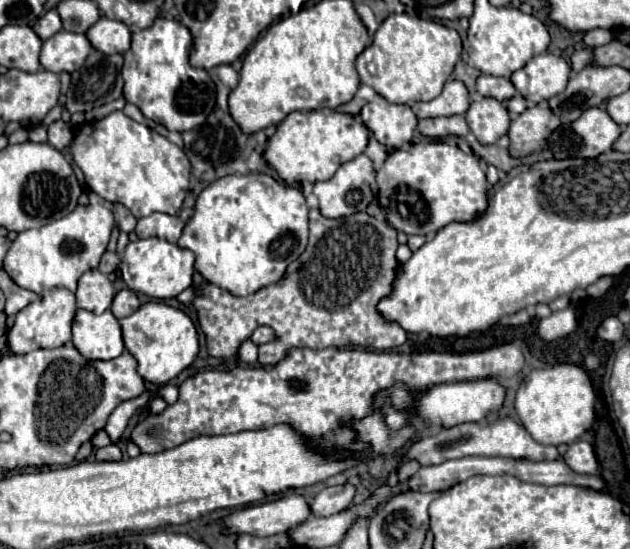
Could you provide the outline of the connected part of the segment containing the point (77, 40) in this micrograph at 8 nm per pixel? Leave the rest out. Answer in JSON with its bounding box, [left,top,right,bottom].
[41,31,93,73]

